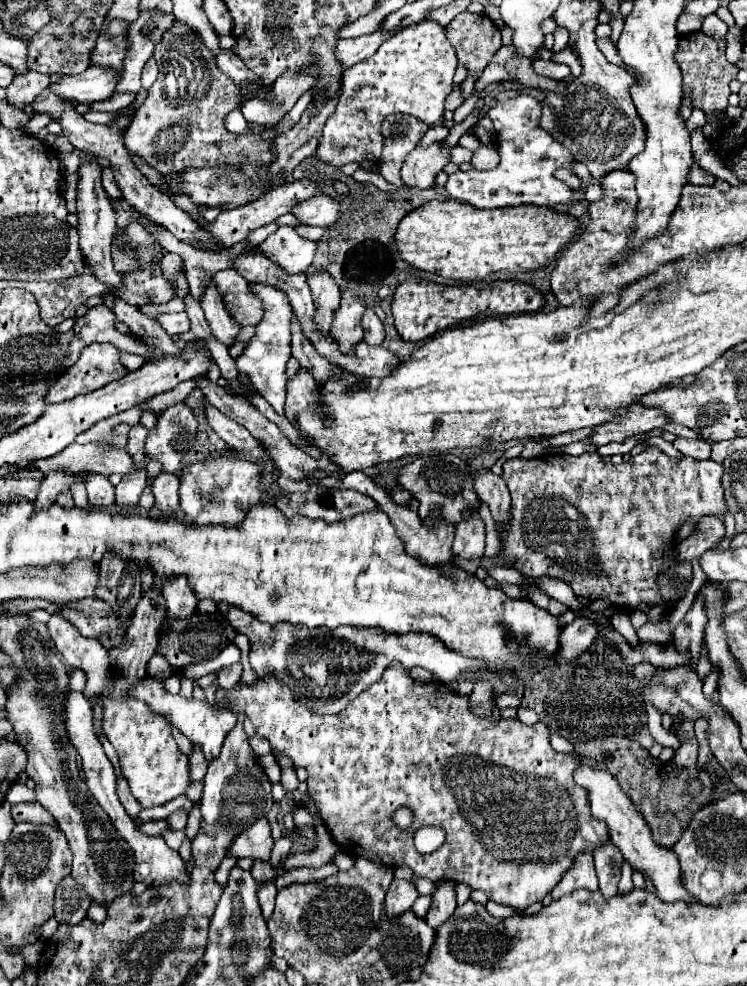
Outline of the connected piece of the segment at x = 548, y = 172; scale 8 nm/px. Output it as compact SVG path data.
M528 93L498 101L488 109L488 117L496 129L496 149L500 153L500 165L492 171L456 171L448 175L444 189L456 201L470 203L478 209L518 207L524 203L542 207L566 207L572 203L574 191L554 177L556 169L570 169L576 163L570 149L556 141L540 127L542 103Z

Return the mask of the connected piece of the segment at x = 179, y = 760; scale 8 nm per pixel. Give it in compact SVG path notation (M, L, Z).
M133 698L104 701L104 735L114 745L130 791L142 807L164 805L166 801L184 795L190 783L188 757L178 749L168 721L158 717L146 703Z

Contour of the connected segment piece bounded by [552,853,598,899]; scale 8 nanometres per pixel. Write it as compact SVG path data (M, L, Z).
M578 853L578 859L574 859L574 865L564 873L562 881L552 889L552 897L560 899L576 889L590 889L590 891L598 889L592 853Z

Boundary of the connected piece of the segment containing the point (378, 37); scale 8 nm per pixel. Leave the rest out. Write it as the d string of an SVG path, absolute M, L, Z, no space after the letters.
M376 31L372 35L362 35L362 37L356 37L356 39L342 39L338 43L336 55L342 61L342 65L348 69L348 67L372 57L378 51L378 47L390 37L394 37L394 33Z

